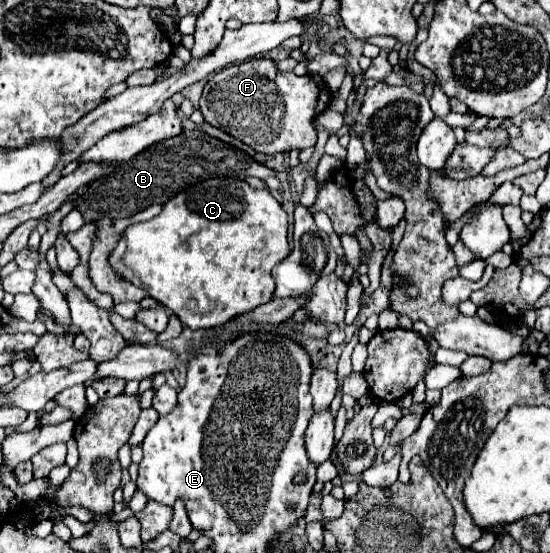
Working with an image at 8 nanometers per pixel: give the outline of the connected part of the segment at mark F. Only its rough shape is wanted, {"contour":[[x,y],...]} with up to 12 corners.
{"contour":[[253,57],[199,111],[257,153],[315,147],[331,91]]}

